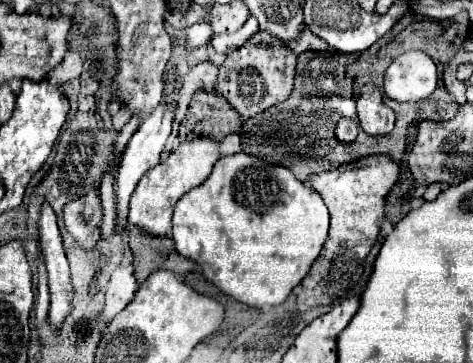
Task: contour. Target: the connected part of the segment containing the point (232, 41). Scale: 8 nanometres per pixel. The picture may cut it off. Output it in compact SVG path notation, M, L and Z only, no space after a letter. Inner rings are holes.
M249 17L245 24L236 33L220 33L212 36L212 46L216 52L232 52L240 48L248 38L259 31L259 24L256 18Z

